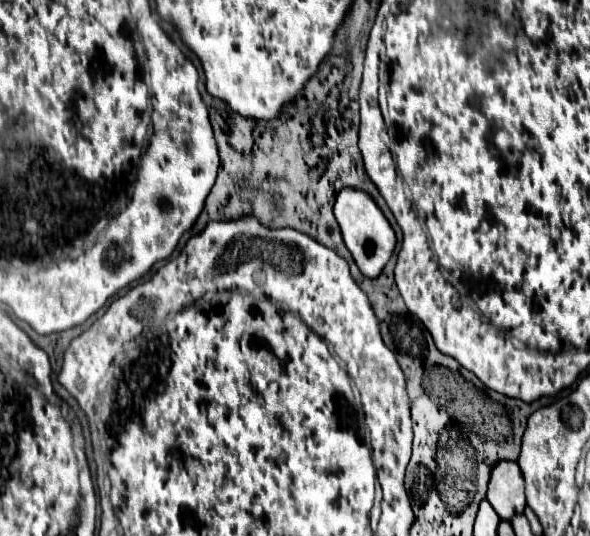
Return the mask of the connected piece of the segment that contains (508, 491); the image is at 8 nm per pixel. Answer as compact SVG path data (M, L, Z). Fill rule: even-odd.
M501 462L491 472L487 500L501 516L501 520L513 520L513 516L525 510L525 480L517 462Z

